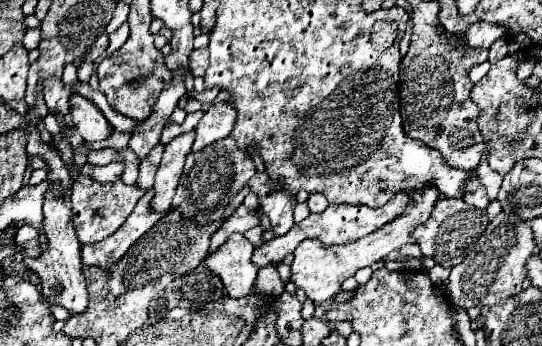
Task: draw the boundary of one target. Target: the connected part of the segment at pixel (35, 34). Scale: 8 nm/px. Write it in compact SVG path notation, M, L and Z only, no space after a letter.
M40 28L28 30L28 32L26 32L26 38L22 40L22 46L24 46L26 50L34 50L34 48L38 48L40 38L42 38L42 30L40 30Z

